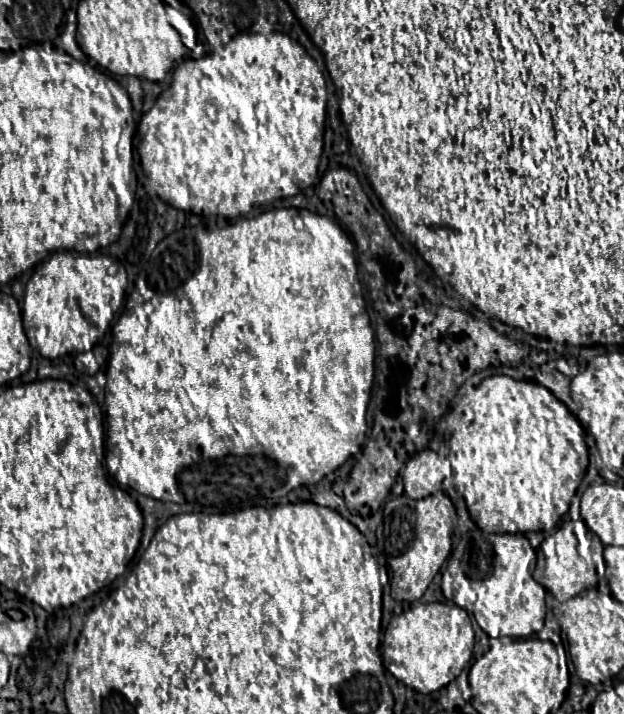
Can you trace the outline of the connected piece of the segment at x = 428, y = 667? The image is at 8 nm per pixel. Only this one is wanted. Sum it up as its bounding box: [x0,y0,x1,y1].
[382,602,474,694]

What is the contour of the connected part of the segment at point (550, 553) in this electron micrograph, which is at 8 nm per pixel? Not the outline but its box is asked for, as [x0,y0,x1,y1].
[532,520,606,600]

